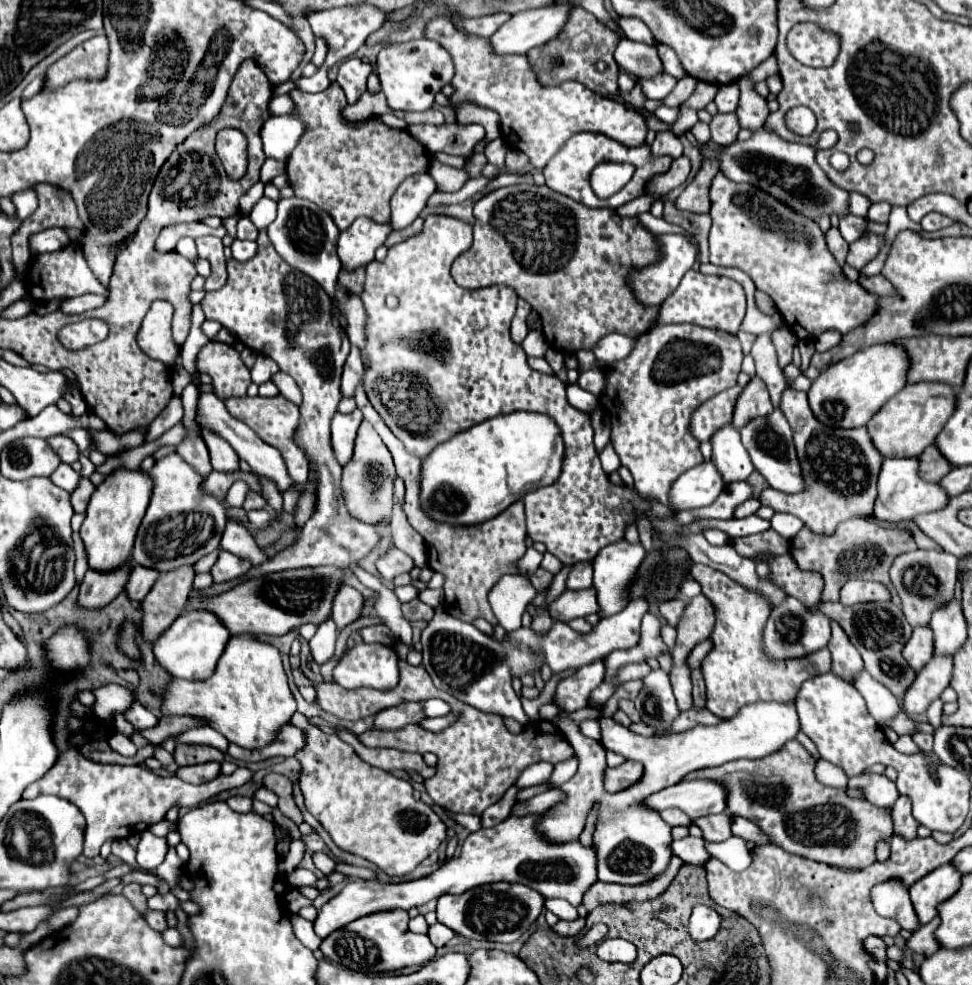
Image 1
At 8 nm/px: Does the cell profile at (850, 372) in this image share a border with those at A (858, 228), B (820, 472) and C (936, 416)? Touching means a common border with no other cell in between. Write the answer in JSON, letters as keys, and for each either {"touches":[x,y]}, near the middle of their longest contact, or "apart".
{"A":"apart","B":{"touches":[826,424]},"C":{"touches":[886,402]}}

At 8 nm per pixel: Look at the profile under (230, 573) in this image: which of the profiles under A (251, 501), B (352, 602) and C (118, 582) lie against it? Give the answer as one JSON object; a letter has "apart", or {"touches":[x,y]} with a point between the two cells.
{"A":"apart","B":"apart","C":"apart"}

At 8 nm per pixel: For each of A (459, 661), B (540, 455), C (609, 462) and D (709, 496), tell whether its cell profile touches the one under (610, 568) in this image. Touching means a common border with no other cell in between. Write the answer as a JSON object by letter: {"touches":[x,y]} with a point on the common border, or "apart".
{"A":{"touches":[616,612]},"B":"apart","C":"apart","D":"apart"}

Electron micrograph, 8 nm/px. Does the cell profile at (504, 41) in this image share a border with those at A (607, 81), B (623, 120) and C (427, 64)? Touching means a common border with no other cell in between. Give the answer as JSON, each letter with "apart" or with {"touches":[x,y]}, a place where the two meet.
{"A":{"touches":[557,35]},"B":{"touches":[503,53]},"C":"apart"}

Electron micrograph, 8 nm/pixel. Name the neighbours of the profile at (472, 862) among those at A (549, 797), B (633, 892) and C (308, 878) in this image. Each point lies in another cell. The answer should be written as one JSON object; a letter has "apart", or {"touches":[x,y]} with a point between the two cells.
{"A":{"touches":[523,816]},"B":{"touches":[586,890]},"C":"apart"}

